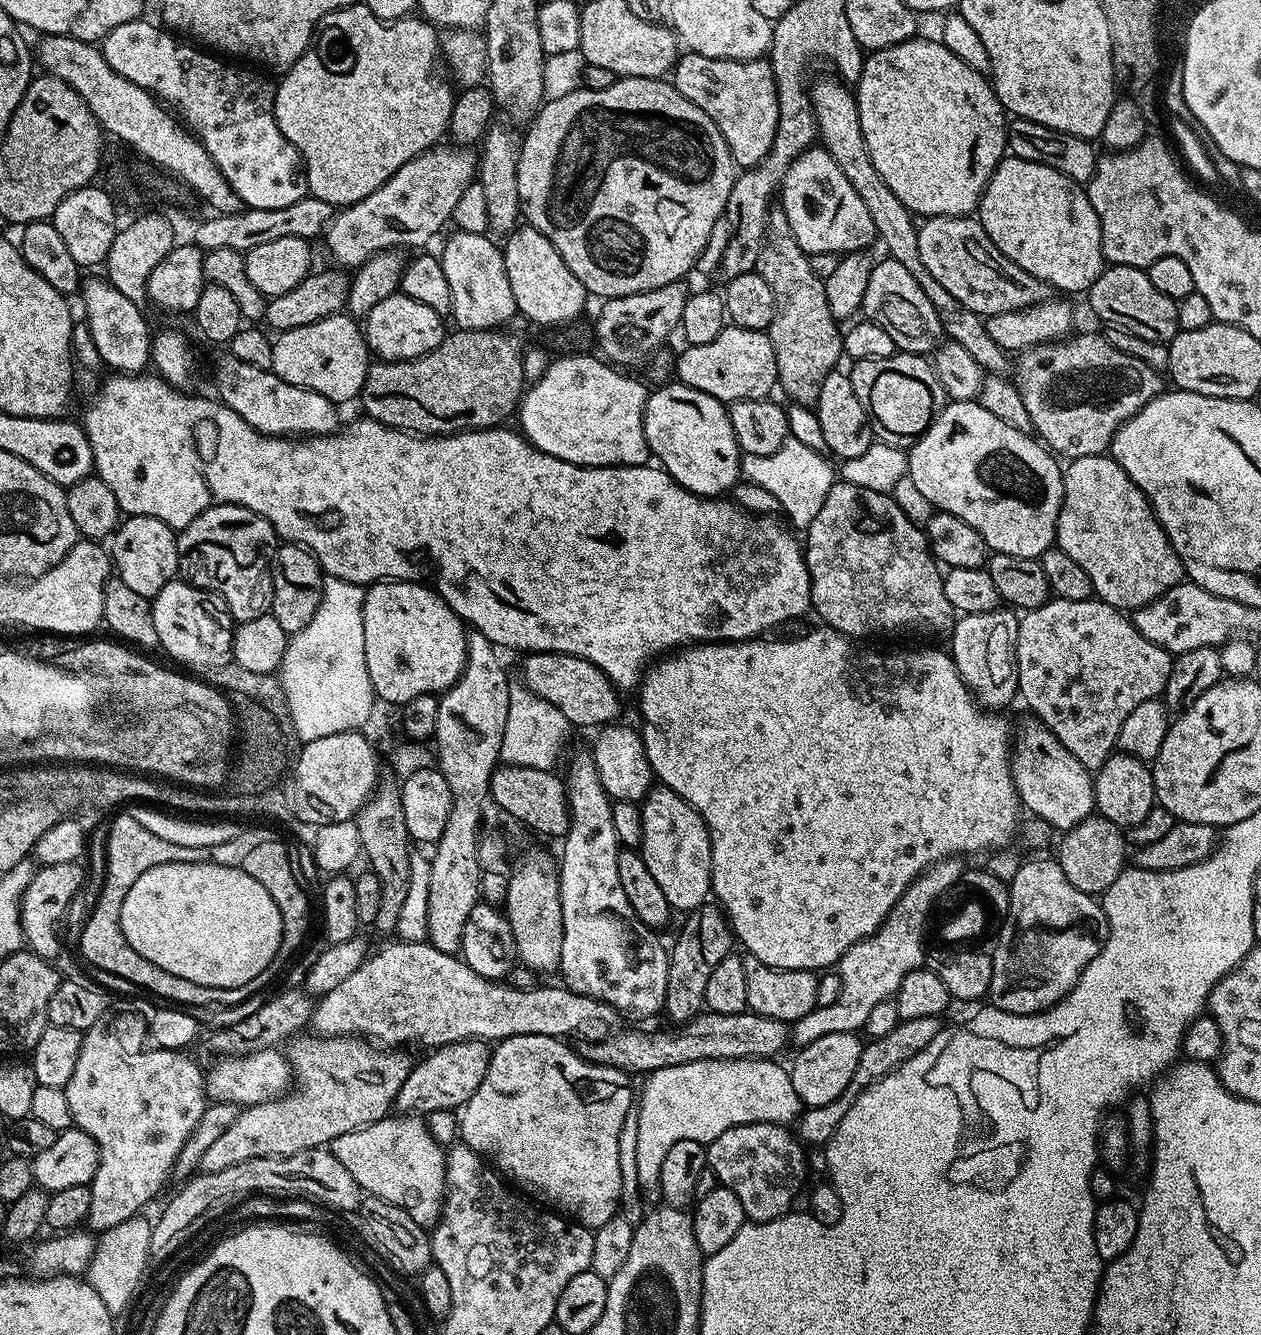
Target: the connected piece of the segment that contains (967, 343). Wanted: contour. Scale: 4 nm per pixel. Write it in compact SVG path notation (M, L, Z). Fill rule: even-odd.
M824 78L815 86L813 83L810 95L816 117L815 127L818 132L820 128L821 134L824 135L822 147L832 155L834 162L838 162L838 170L842 170L842 174L846 174L850 186L854 186L854 190L858 190L858 198L862 198L862 202L866 202L866 210L870 210L870 218L874 218L879 243L882 242L888 247L887 255L891 259L902 262L902 266L906 266L906 270L910 270L910 274L914 274L918 286L922 286L922 290L926 290L926 298L930 298L930 302L934 302L934 308L938 310L938 316L944 327L945 337L951 343L962 346L962 350L968 351L973 356L974 362L978 362L978 366L984 368L985 373L1007 373L1007 368L1008 371L1010 368L1009 353L1005 352L1002 346L998 346L998 342L994 342L994 338L990 338L990 334L986 334L984 320L974 310L962 306L962 302L958 302L958 298L954 298L954 294L950 294L950 290L944 289L942 282L934 282L934 274L930 274L930 270L926 270L926 266L922 266L922 258L918 254L917 221L914 219L913 213L909 212L906 206L902 206L902 202L898 202L894 190L890 190L890 186L886 186L886 182L882 182L882 174L878 174L878 170L874 170L874 162L870 162L870 154L866 150L866 142L862 138L862 122L858 118L855 95L843 81L836 78L835 80Z

